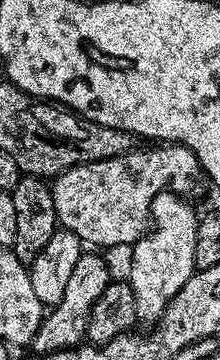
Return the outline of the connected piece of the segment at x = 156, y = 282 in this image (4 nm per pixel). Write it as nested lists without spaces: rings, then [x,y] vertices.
[[[164,191],[155,196],[152,207],[152,222],[148,231],[140,240],[131,247],[133,256],[129,259],[129,275],[127,282],[131,285],[131,293],[135,293],[135,313],[138,320],[145,325],[152,325],[163,317],[167,305],[187,285],[187,281],[195,270],[195,241],[197,222],[199,220],[198,212],[193,212],[193,207],[188,198],[174,195],[170,191]]]

